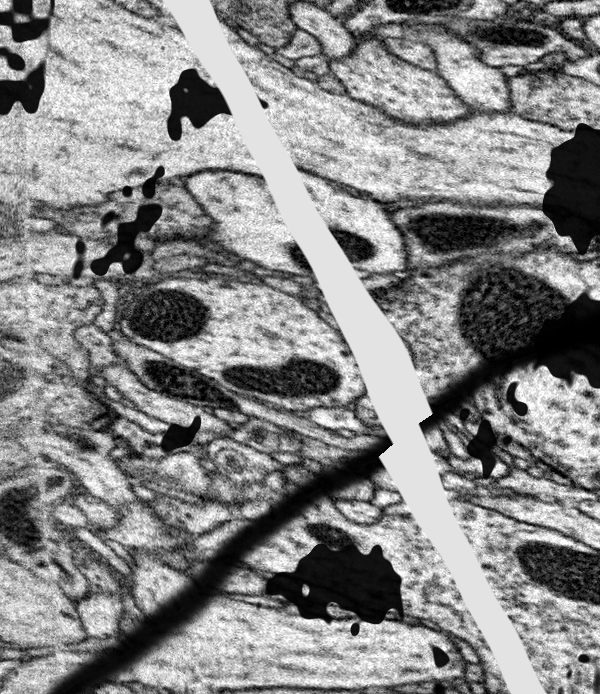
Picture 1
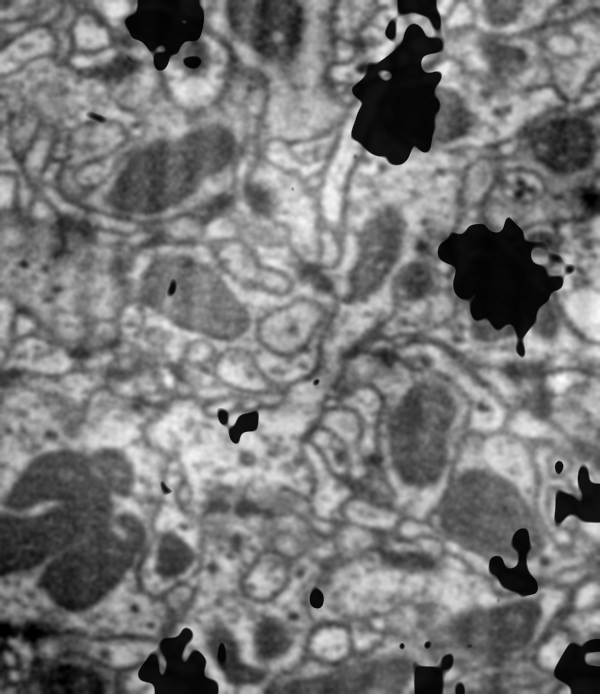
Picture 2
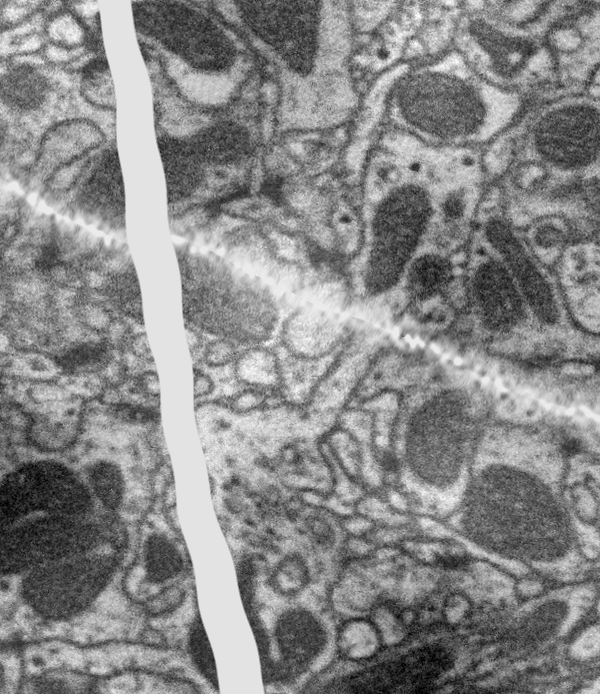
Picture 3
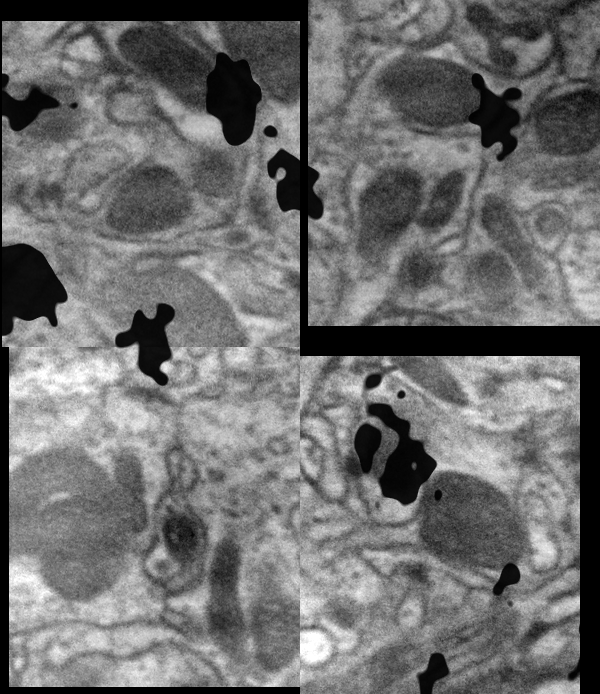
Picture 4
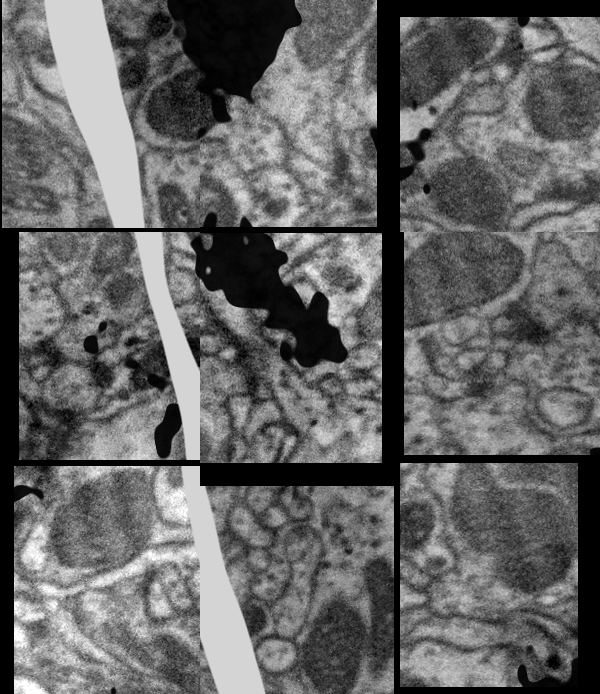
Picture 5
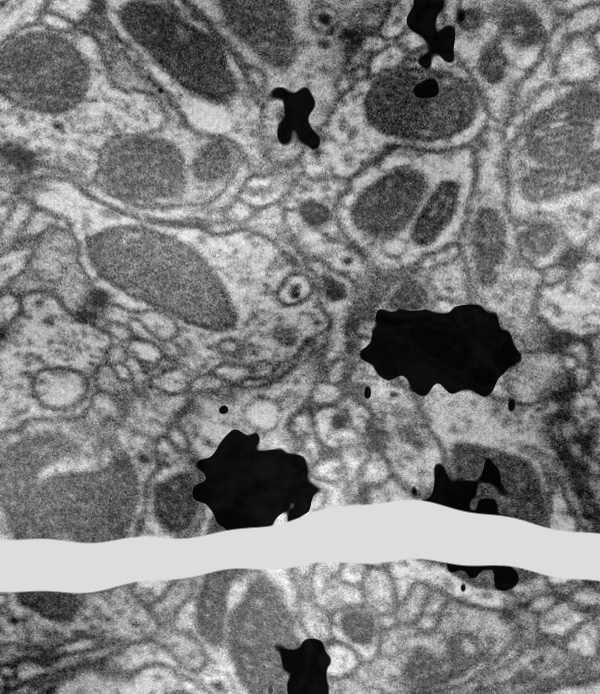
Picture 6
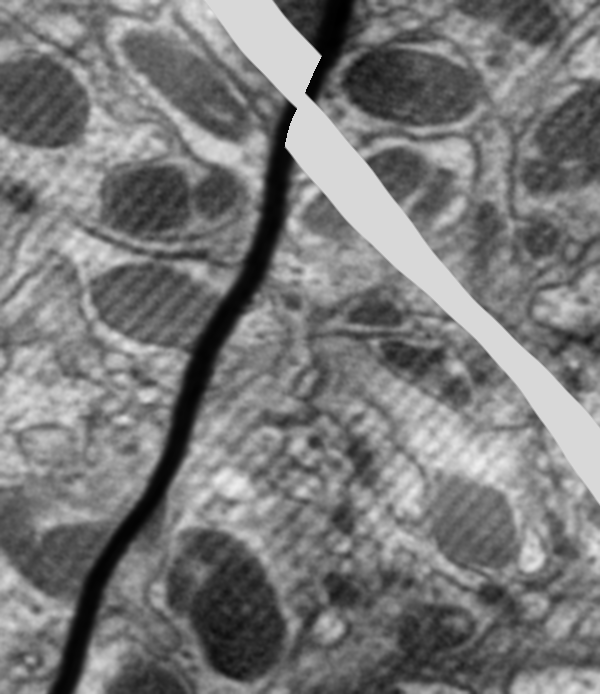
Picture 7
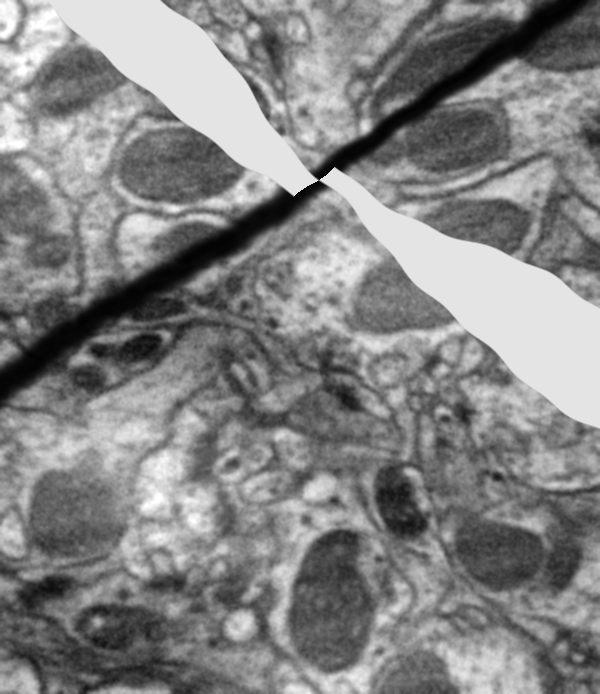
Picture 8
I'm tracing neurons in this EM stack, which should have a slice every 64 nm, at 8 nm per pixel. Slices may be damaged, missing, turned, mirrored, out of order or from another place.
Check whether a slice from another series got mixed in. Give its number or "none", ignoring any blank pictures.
1

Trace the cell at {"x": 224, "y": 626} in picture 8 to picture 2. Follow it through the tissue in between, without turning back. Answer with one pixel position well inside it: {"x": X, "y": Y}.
{"x": 332, "y": 643}

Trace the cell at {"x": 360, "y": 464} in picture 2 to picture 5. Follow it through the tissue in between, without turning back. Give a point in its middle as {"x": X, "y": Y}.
{"x": 258, "y": 497}

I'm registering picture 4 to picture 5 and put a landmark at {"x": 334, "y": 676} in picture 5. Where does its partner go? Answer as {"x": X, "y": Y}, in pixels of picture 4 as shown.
{"x": 276, "y": 647}

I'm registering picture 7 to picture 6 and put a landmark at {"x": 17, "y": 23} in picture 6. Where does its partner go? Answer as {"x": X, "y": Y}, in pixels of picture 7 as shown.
{"x": 12, "y": 53}

